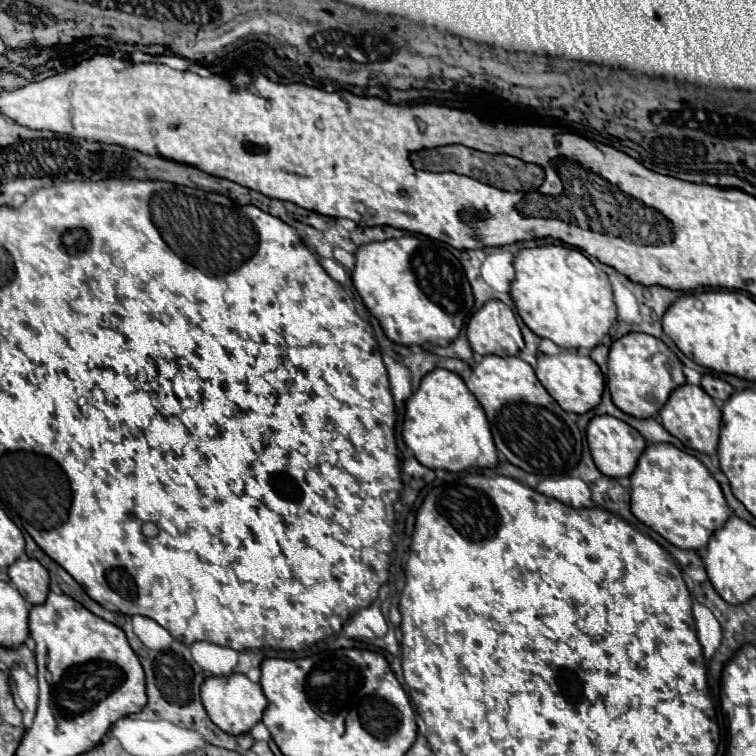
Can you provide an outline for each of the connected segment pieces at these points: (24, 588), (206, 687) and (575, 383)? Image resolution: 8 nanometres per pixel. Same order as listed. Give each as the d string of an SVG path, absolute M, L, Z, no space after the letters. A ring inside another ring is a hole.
M28 557L16 559L8 567L8 575L14 587L30 605L40 605L46 601L50 575L36 559L28 559Z
M230 673L226 677L206 677L200 687L202 703L210 715L210 719L230 735L242 735L252 729L262 719L262 713L268 705L258 683L252 683L242 673Z
M562 349L558 355L540 353L534 371L536 371L538 381L558 401L558 405L564 411L582 415L600 403L600 397L604 391L604 375L600 367L588 355L580 355L578 351L568 351L568 349Z

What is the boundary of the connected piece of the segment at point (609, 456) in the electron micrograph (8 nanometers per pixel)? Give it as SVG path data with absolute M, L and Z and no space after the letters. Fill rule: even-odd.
M596 415L590 419L588 423L588 429L586 429L586 439L588 439L588 445L590 445L590 453L592 453L592 459L596 463L596 467L608 475L608 477L628 477L636 463L638 463L638 457L642 455L644 447L646 447L646 441L644 437L634 429L630 427L628 423L612 417L612 415Z

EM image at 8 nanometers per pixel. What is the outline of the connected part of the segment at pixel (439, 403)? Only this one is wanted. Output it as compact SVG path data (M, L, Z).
M434 369L434 373L422 377L420 387L406 403L402 437L414 457L430 469L466 471L470 467L496 467L498 463L484 409L468 391L462 377L448 369Z

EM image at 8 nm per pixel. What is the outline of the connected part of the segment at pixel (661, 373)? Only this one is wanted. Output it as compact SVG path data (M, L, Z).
M628 333L612 343L608 363L608 389L614 405L624 413L638 419L654 417L668 401L670 393L684 383L686 377L678 357L660 339L646 333Z

